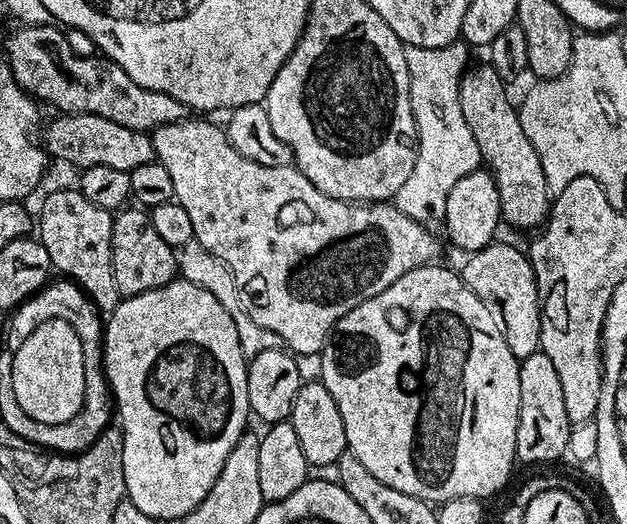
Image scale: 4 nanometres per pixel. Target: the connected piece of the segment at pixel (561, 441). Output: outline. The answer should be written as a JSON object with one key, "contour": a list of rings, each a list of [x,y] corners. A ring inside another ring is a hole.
{"contour":[[[538,351],[520,361],[518,387],[520,388],[520,410],[516,436],[517,462],[525,461],[528,465],[544,465],[547,461],[556,461],[560,456],[565,456],[568,453],[568,437],[572,434],[573,426],[569,425],[566,419],[566,403],[562,400],[562,382],[558,380],[558,371],[545,353]]]}

